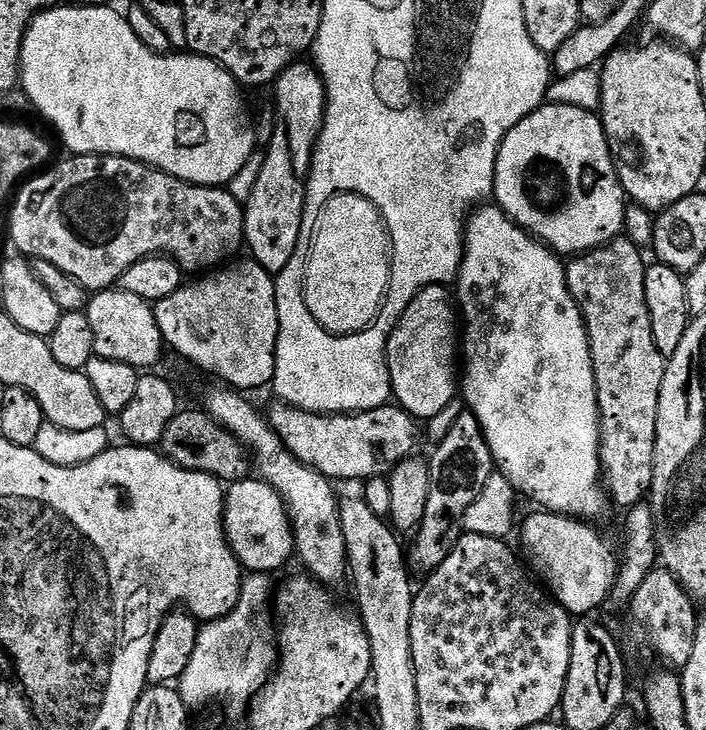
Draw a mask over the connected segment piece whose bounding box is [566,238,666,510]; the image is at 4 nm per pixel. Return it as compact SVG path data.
M617 238L592 252L582 252L567 261L568 289L584 315L586 330L592 347L594 378L598 386L598 402L602 421L600 462L604 487L611 503L621 510L645 503L652 490L656 427L658 426L658 398L662 390L665 356L654 342L650 326L650 310L646 306L645 253L632 240Z

